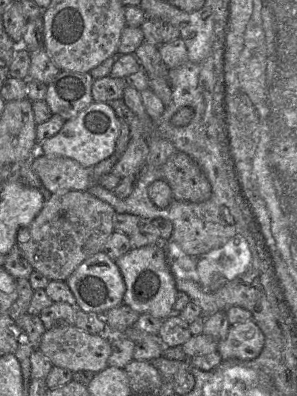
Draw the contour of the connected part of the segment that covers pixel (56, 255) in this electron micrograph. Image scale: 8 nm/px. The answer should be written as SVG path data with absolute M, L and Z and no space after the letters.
M88 191L54 193L44 200L40 213L28 228L17 234L16 246L23 252L33 270L49 281L66 281L88 257L102 251L114 232L115 210Z

